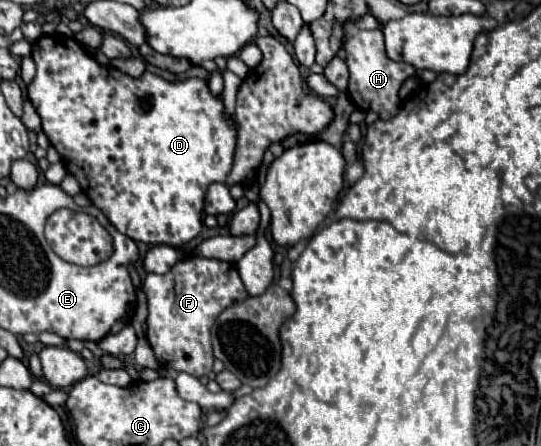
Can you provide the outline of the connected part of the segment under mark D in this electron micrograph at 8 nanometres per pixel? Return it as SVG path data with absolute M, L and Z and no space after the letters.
M59 33L43 35L33 43L33 61L37 65L37 73L35 73L33 81L27 85L27 97L43 121L43 133L49 137L51 145L61 153L63 165L67 167L67 171L71 175L77 177L77 181L81 183L81 189L85 193L91 193L91 189L93 189L91 203L107 215L107 219L115 225L115 229L121 231L123 235L131 237L133 241L143 241L147 245L163 243L169 247L183 247L193 237L197 237L203 227L203 199L205 199L207 187L211 183L225 183L225 177L229 175L231 165L233 165L235 145L237 145L237 123L231 117L227 117L221 97L217 97L209 91L207 79L189 77L189 79L181 79L181 81L167 81L161 75L155 75L149 71L145 71L141 77L129 77L129 75L121 73L119 69L101 67L75 39L59 35Z

